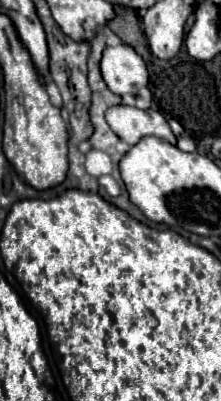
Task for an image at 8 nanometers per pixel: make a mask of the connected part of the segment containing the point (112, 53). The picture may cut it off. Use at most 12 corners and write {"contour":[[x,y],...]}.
{"contour":[[128,44],[108,46],[100,68],[118,96],[148,86],[146,64]]}

